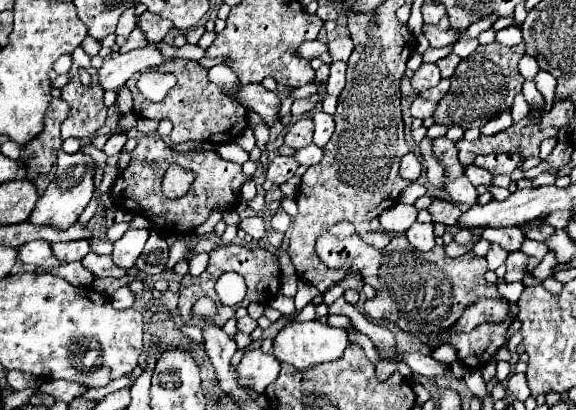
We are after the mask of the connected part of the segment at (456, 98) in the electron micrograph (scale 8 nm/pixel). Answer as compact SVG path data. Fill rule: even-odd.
M498 43L490 45L478 45L476 51L472 51L466 59L460 61L454 75L450 77L450 91L438 101L438 107L434 111L434 123L446 125L446 127L482 127L492 117L500 115L502 111L508 111L512 107L512 101L518 93L522 93L524 79L518 73L518 61L524 57L524 43L514 47L504 47Z

